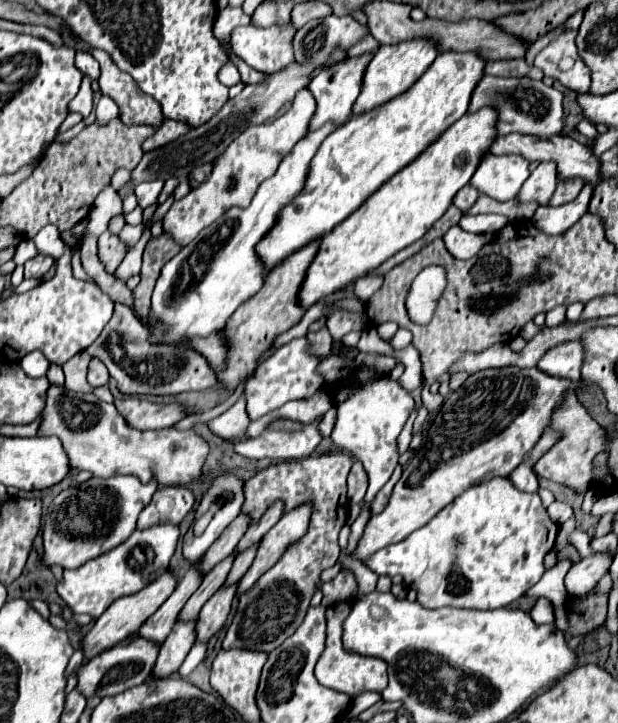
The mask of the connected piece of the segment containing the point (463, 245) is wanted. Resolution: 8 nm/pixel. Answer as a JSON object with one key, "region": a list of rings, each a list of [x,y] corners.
{"region":[[[456,225],[442,237],[442,241],[454,259],[466,261],[466,259],[472,259],[474,255],[478,255],[478,251],[482,247],[490,245],[494,241],[494,233],[490,233],[490,231],[486,231],[486,235],[484,233],[466,233]]]}

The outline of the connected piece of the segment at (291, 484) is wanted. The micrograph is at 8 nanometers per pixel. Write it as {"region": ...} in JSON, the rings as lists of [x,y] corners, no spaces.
{"region":[[[329,452],[266,467],[246,481],[246,501],[242,511],[252,513],[252,521],[260,519],[260,513],[264,513],[264,509],[268,509],[268,505],[272,505],[276,499],[286,503],[286,511],[308,501],[312,503],[314,511],[306,537],[292,545],[288,553],[274,565],[274,569],[266,571],[252,589],[240,595],[238,611],[226,631],[222,649],[270,653],[296,631],[310,607],[314,591],[318,589],[320,573],[332,567],[340,557],[338,531],[348,519],[347,477],[353,463],[353,458],[345,452]]]}

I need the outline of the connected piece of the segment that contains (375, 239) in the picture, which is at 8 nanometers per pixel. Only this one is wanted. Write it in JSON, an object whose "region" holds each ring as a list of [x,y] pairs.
{"region":[[[482,107],[476,113],[466,113],[450,125],[424,153],[408,163],[396,177],[390,177],[348,221],[342,221],[324,235],[318,255],[314,257],[300,289],[300,305],[308,309],[318,299],[342,291],[348,283],[366,275],[396,255],[400,249],[418,241],[432,223],[436,223],[452,205],[456,193],[468,185],[478,163],[490,149],[496,137],[498,113],[494,107]]]}

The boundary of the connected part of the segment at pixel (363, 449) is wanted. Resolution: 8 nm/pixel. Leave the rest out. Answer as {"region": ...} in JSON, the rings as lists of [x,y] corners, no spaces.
{"region":[[[388,377],[366,381],[366,383],[352,383],[352,397],[338,405],[338,421],[334,425],[332,441],[338,447],[348,449],[356,459],[362,461],[366,473],[368,473],[368,491],[364,497],[364,511],[362,515],[352,523],[352,533],[348,537],[346,555],[352,555],[356,551],[360,537],[364,535],[364,527],[368,523],[370,513],[370,501],[374,495],[382,489],[382,485],[390,479],[394,467],[398,465],[398,453],[396,453],[396,437],[400,435],[406,419],[410,417],[414,409],[414,399],[408,391],[404,391],[398,381],[388,381]]]}

